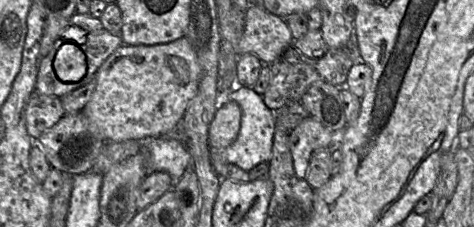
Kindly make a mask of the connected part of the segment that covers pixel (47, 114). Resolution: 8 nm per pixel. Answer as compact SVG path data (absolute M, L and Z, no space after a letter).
M34 90L24 110L28 134L40 137L54 126L66 113L57 96L47 96Z

